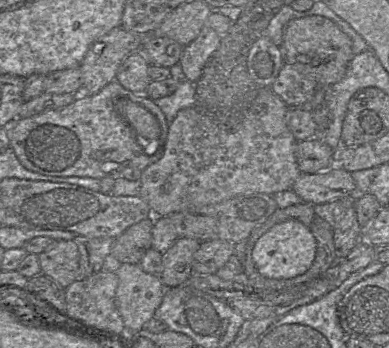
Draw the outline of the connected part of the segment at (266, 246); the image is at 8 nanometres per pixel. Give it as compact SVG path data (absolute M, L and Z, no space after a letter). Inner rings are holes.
M289 219L271 227L256 241L252 250L252 260L263 277L290 279L304 274L310 268L316 250L317 244L311 230L302 222Z

